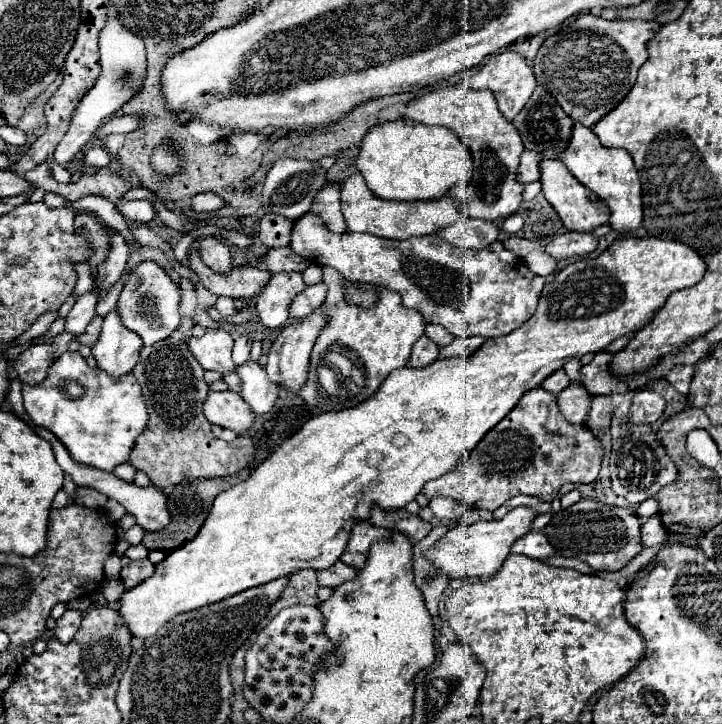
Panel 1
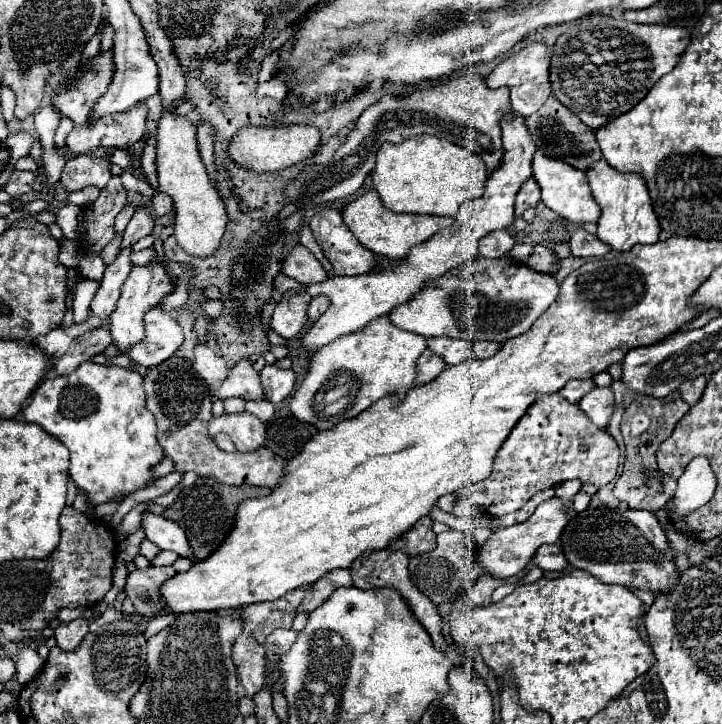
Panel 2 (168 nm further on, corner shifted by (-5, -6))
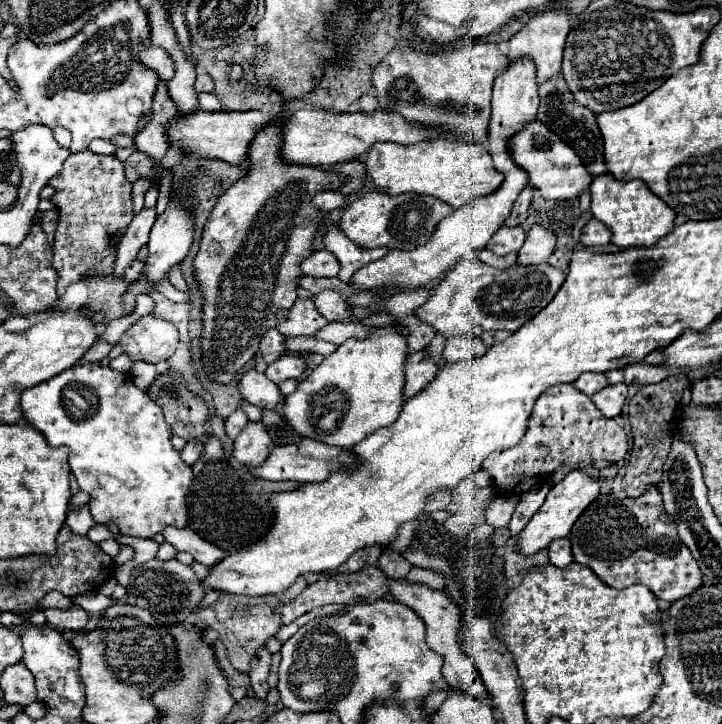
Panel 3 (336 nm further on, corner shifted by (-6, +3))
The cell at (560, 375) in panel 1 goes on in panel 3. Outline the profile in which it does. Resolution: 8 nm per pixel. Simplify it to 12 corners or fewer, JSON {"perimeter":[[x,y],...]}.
{"perimeter":[[584,372],[574,382],[586,396],[608,386],[604,374]]}

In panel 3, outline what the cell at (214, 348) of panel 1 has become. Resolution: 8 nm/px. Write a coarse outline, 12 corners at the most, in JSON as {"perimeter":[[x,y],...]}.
{"perimeter":[[256,370],[242,376],[238,390],[262,410],[282,398],[278,386]]}

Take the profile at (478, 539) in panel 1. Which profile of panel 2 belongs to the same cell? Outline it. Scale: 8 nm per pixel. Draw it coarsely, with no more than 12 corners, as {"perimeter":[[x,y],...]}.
{"perimeter":[[557,497],[527,521],[493,531],[475,553],[491,577],[525,569],[569,521]]}

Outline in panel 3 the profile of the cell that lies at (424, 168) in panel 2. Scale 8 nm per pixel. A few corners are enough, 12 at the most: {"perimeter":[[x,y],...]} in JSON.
{"perimeter":[[446,138],[374,144],[366,168],[386,194],[454,210],[504,182],[486,146]]}

